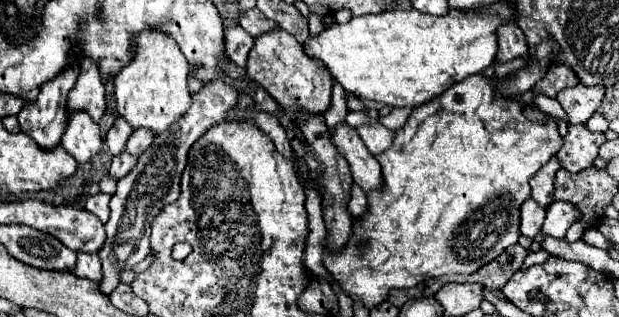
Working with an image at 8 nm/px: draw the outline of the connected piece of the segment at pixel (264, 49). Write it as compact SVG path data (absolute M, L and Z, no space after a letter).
M284 29L268 31L254 39L254 47L248 55L246 65L248 75L260 83L274 99L282 105L282 109L296 119L302 113L324 113L330 105L332 95L332 79L326 69L320 69L312 59L306 59L302 45Z

